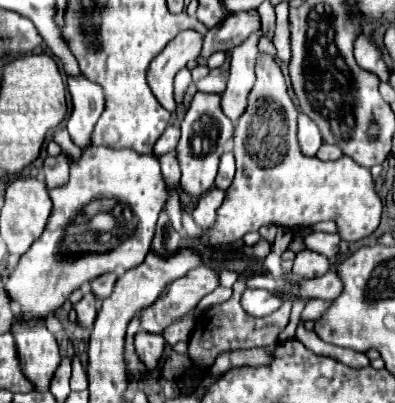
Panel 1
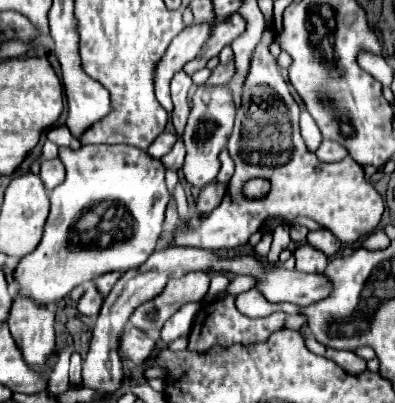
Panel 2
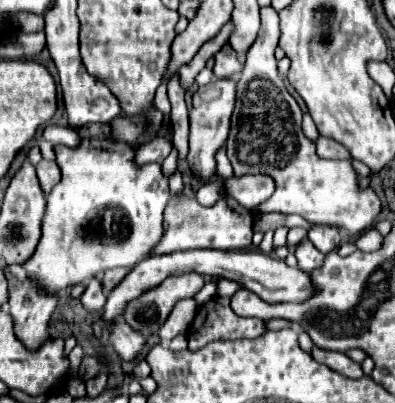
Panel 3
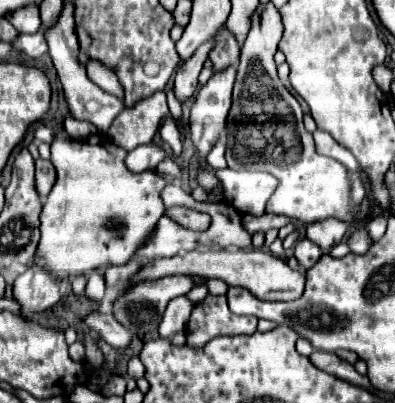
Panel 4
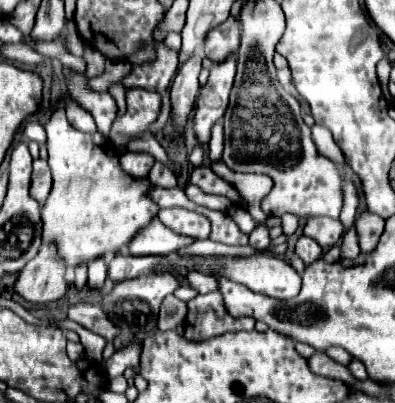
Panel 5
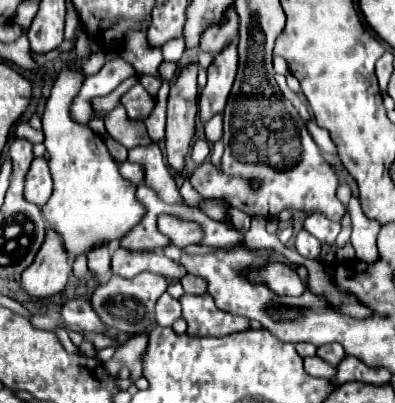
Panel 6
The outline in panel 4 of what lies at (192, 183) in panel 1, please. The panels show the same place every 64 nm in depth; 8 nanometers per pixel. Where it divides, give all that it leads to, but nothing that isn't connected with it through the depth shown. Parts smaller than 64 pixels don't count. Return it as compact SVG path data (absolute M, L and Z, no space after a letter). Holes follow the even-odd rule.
M224 68L224 72L214 72L194 98L194 106L190 112L190 136L200 158L208 156L220 136L220 130L226 124L232 102L234 76L236 68Z

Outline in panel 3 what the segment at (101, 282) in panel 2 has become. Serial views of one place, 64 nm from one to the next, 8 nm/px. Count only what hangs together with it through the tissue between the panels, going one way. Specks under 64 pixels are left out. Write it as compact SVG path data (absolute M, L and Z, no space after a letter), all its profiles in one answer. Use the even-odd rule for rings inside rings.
M112 268L112 270L104 272L104 276L102 276L104 292L112 292L112 288L116 288L116 284L120 284L120 280L122 280L130 270L132 270L132 268Z

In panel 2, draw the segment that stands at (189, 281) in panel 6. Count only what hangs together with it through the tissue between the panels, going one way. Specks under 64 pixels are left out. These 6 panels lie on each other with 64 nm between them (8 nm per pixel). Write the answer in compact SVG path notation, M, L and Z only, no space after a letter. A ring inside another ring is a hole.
M235 276L228 288L226 289L226 294L231 296L237 296L239 293L247 291L249 289L256 287L256 280L251 276Z

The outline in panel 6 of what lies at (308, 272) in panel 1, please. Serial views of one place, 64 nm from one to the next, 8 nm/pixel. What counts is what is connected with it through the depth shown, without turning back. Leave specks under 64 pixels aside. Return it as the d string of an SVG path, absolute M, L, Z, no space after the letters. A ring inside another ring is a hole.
M300 230L296 236L296 250L304 258L318 258L320 256L320 242L310 232Z

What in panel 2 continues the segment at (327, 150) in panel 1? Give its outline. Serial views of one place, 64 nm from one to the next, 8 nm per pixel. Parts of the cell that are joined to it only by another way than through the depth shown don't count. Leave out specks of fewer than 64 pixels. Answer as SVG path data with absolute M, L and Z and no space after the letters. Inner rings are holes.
M322 140L320 148L316 150L316 156L320 160L342 160L348 156L348 150L338 144L338 142L332 142L332 140Z

